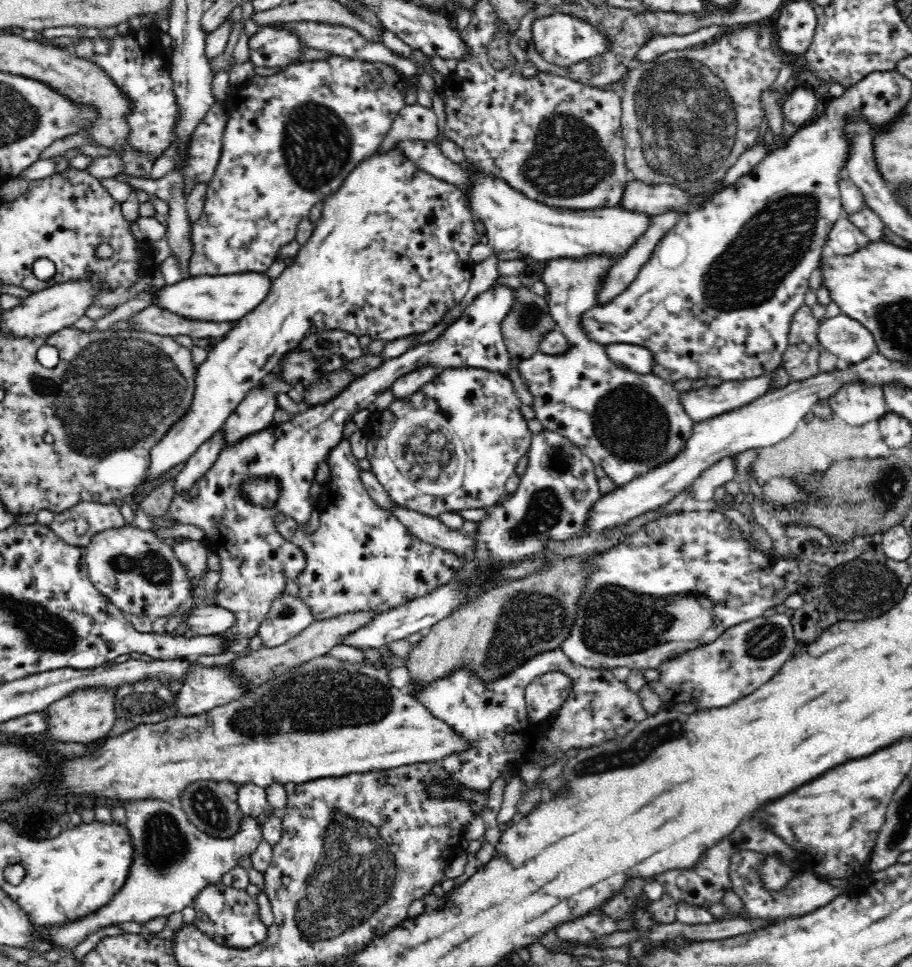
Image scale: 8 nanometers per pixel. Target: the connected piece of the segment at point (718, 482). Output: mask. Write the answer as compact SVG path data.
M736 454L723 457L722 460L704 470L689 487L691 497L694 500L713 500L716 488L736 478Z

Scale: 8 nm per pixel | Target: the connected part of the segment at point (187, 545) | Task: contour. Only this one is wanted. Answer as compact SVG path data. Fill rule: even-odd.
M184 539L184 541L176 543L173 551L182 562L182 566L186 567L188 577L190 577L190 587L192 590L198 586L198 581L202 580L204 572L208 570L206 564L206 548L198 540Z

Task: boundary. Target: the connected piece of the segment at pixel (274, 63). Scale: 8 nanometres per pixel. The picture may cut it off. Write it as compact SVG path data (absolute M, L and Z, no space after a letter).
M266 25L259 28L248 39L248 46L249 60L256 67L284 69L288 65L306 61L300 55L300 50L305 47L300 37L296 37L292 31L286 31L284 27Z

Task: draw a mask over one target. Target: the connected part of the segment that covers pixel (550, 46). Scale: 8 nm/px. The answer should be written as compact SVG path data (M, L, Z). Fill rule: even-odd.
M555 12L533 20L529 43L546 62L564 68L604 54L608 50L610 40L596 25L590 24L586 19Z

